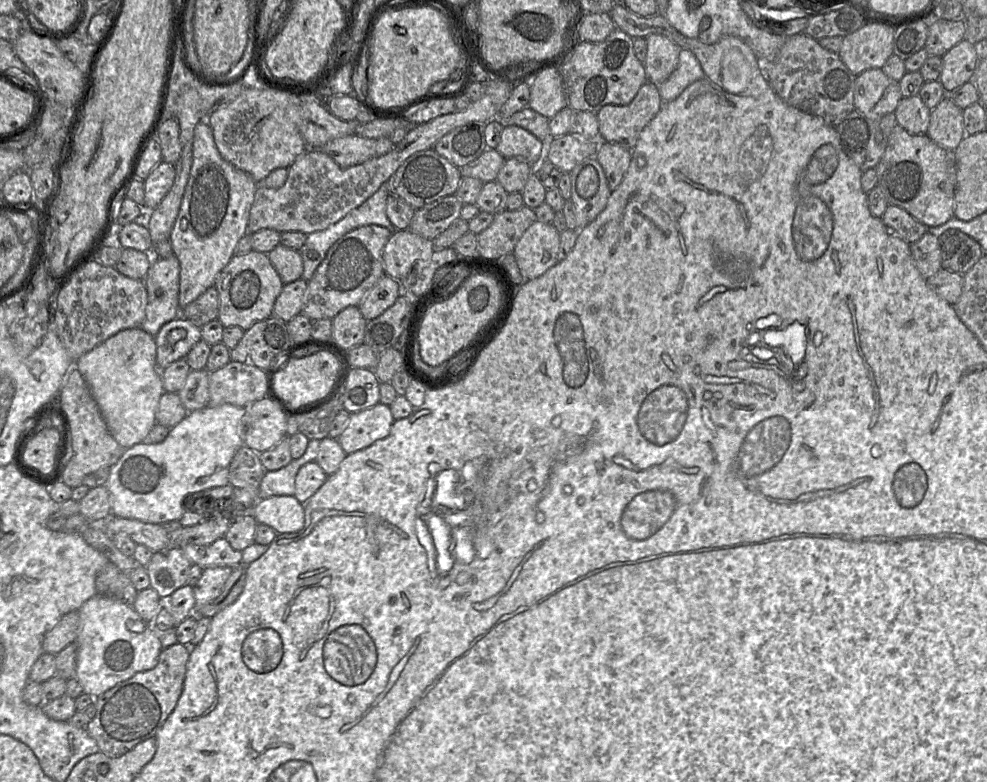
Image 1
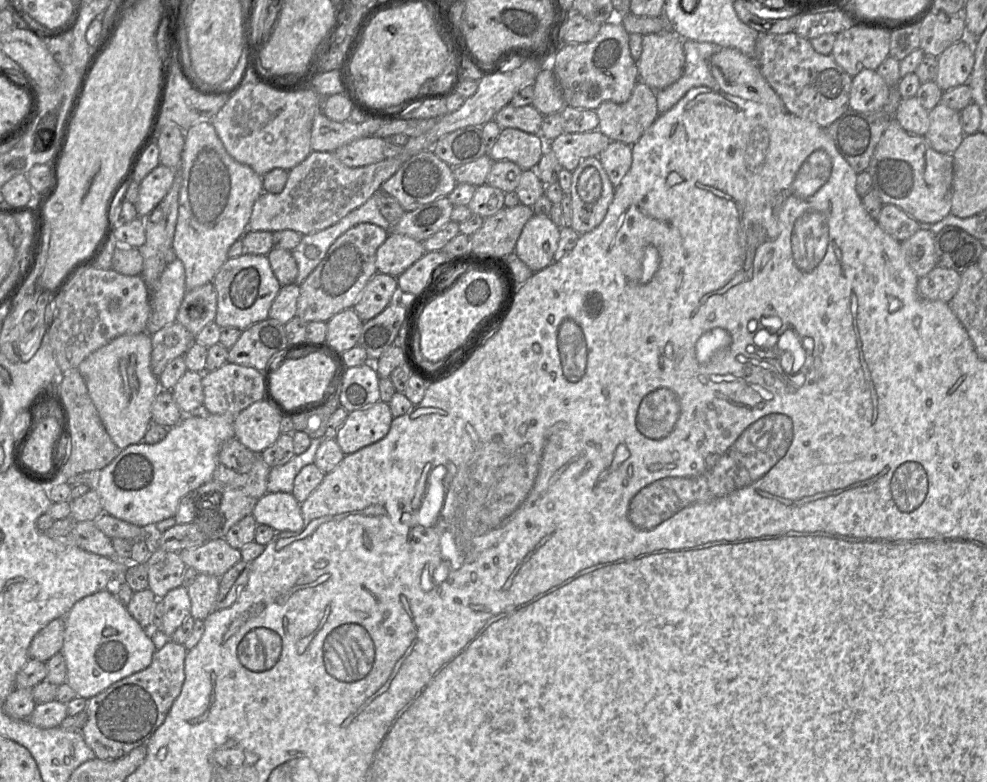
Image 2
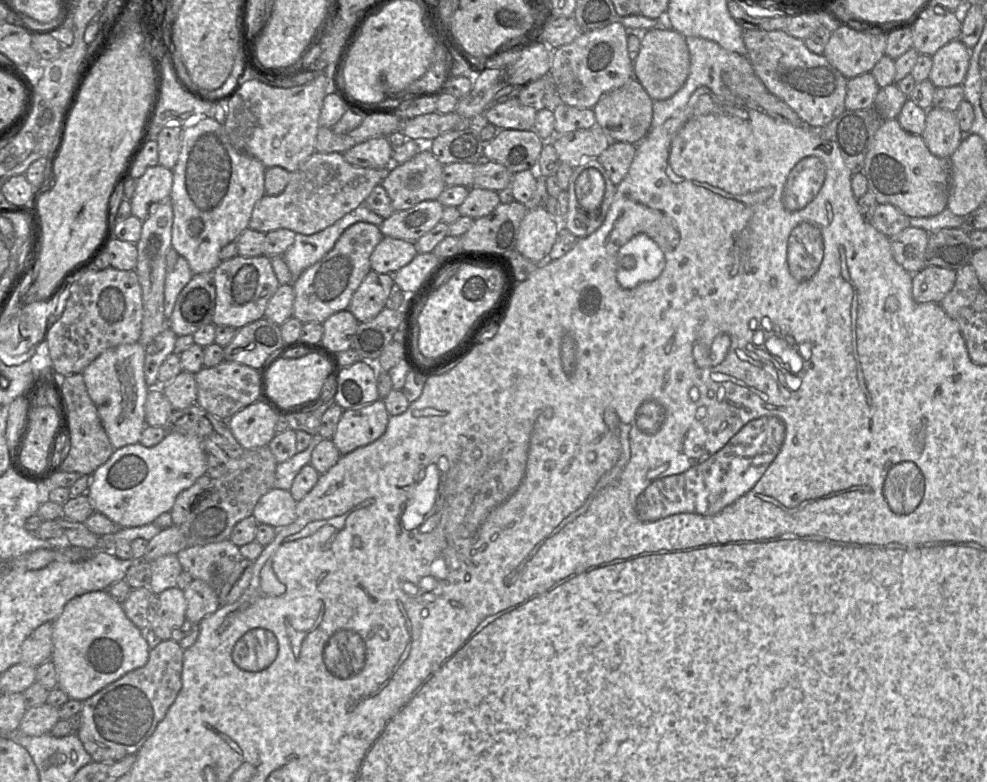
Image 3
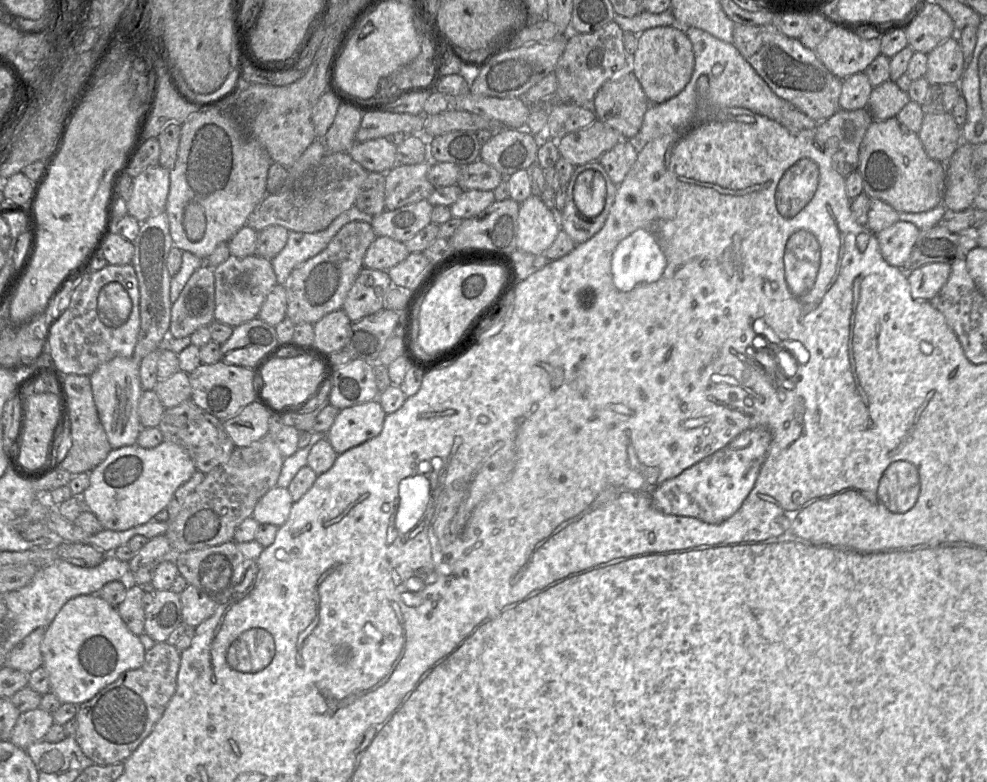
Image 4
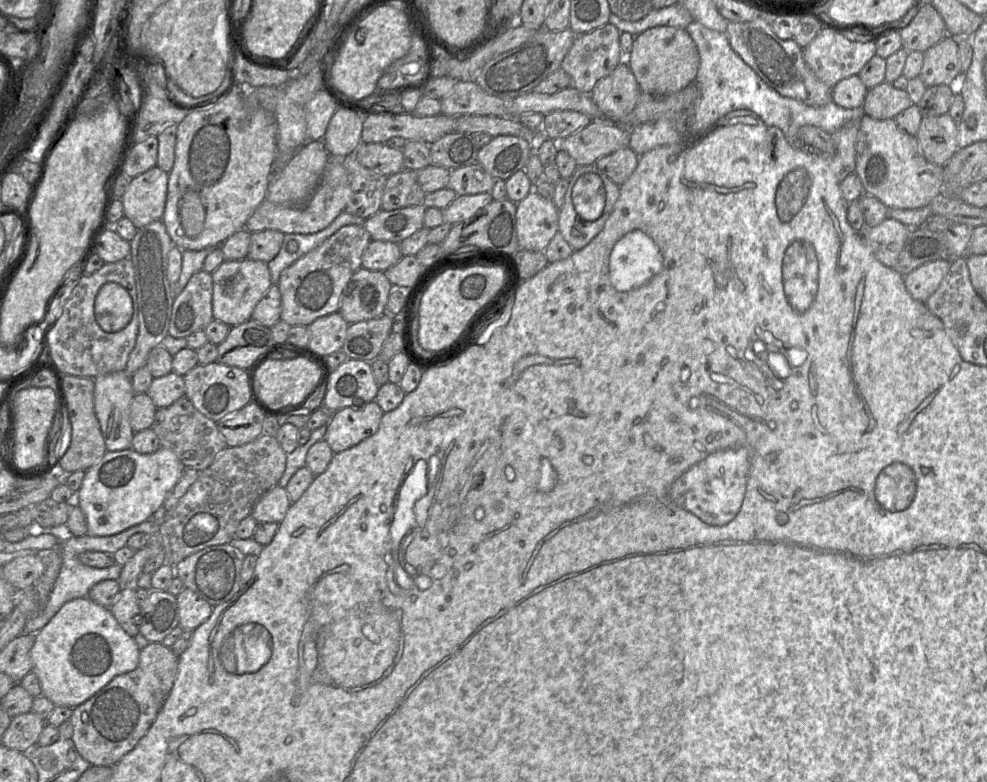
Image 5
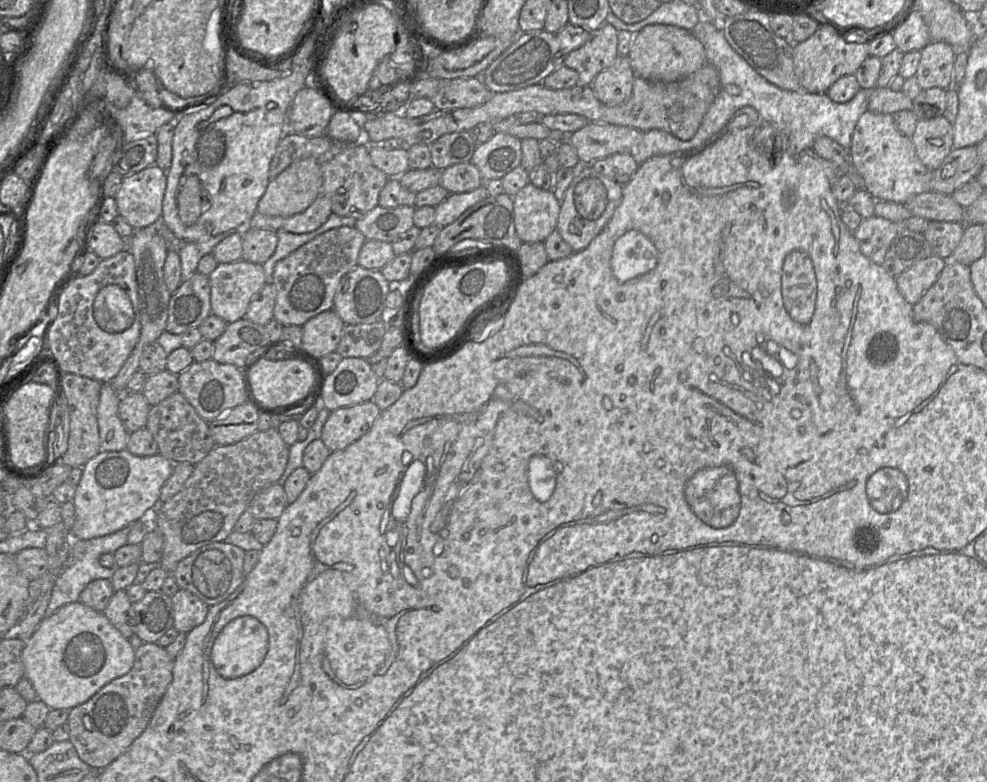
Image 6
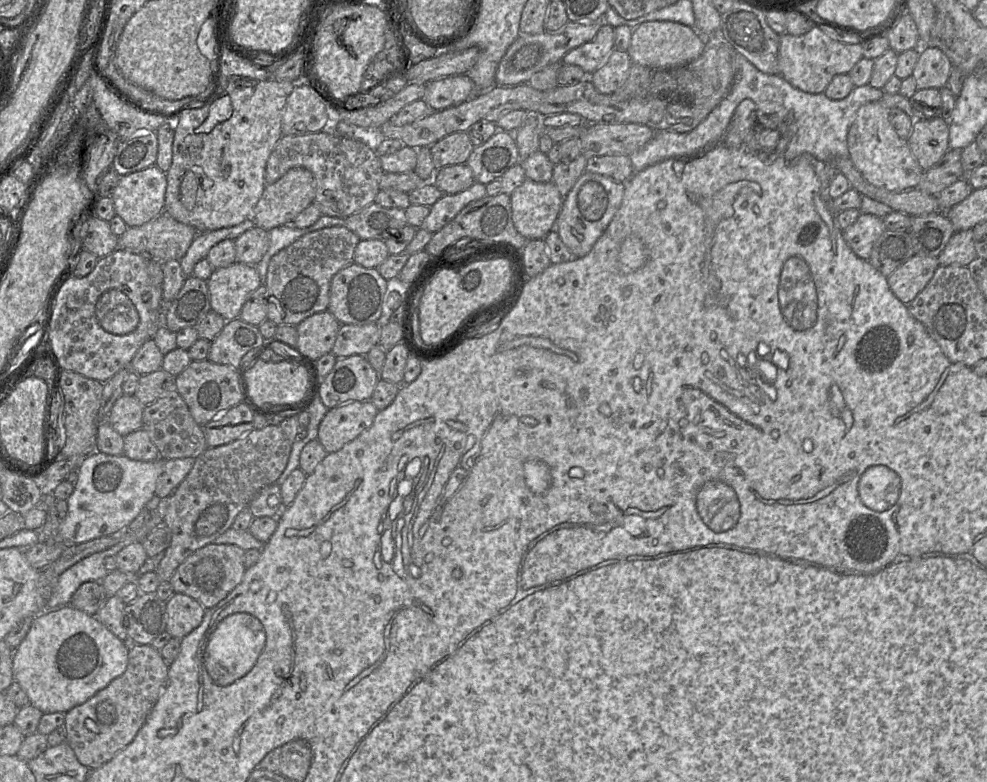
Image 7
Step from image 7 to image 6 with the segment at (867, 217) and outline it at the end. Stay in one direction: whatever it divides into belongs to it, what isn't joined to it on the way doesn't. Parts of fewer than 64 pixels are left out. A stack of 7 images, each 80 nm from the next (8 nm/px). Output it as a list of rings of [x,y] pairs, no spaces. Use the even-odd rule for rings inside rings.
[[[873,215],[870,218],[864,218],[853,231],[853,235],[862,254],[881,265],[897,231],[897,223]]]

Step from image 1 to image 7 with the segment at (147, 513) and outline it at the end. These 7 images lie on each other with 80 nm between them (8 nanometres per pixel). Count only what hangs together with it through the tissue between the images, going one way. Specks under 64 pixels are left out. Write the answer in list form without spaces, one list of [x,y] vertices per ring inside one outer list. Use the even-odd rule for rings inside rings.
[[[93,452],[81,460],[74,491],[66,500],[68,511],[59,528],[62,543],[81,544],[125,529],[155,495],[163,459],[137,461],[125,455]]]

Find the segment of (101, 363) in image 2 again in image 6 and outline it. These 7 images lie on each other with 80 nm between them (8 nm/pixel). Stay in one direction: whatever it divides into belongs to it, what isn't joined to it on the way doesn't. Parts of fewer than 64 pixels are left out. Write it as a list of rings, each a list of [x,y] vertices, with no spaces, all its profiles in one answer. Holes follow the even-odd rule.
[[[102,383],[97,407],[101,451],[126,450],[129,433],[124,429],[118,406],[124,392],[117,392],[110,383]]]

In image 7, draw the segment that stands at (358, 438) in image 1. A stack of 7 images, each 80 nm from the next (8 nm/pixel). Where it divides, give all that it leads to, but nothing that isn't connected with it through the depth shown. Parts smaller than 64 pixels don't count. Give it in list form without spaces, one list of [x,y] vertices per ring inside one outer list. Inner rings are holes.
[[[350,401],[329,408],[319,425],[317,439],[327,453],[338,451],[368,429],[377,413],[372,401]]]

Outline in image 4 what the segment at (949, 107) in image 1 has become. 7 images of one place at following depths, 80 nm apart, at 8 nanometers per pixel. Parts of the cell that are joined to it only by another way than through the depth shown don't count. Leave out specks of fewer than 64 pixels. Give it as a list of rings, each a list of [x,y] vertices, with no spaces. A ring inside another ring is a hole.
[[[951,112],[926,113],[917,134],[926,154],[941,163],[946,163],[962,142],[961,127]]]

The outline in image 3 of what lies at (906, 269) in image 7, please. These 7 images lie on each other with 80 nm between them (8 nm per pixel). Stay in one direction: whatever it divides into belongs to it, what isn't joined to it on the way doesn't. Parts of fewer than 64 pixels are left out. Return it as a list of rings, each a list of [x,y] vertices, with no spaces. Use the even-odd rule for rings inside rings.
[[[926,266],[912,276],[912,297],[918,303],[939,303],[953,288],[956,271]]]

